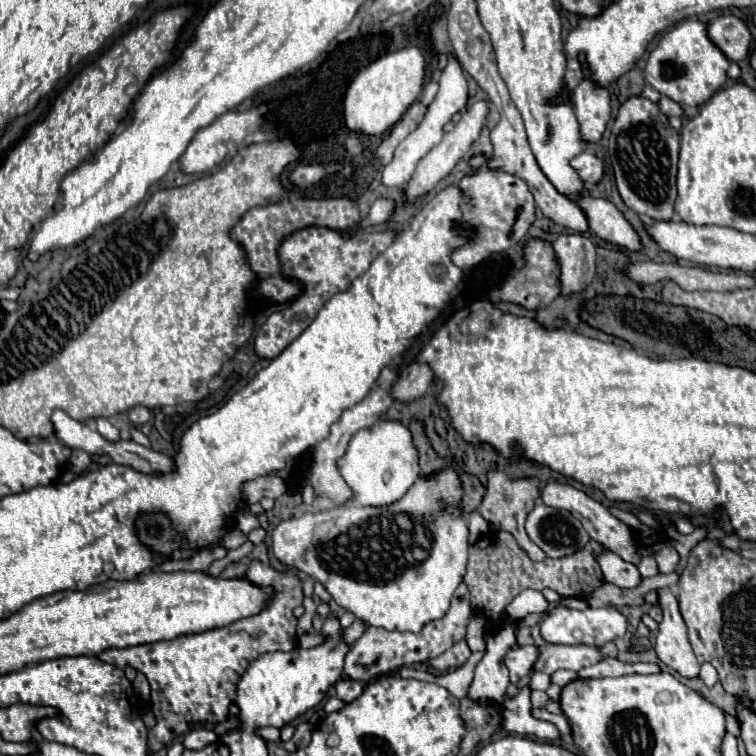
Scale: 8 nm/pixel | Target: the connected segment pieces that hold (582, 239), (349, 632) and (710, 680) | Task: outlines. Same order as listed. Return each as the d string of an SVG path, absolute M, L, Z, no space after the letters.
M579 232L561 234L553 242L557 260L561 262L563 294L583 290L595 276L595 244Z
M355 620L347 630L343 630L343 634L341 634L341 636L343 636L345 644L349 644L349 646L351 646L351 644L353 644L361 634L363 634L363 630L365 630L365 624L363 624L361 620Z
M707 662L701 666L699 678L705 682L707 688L713 688L713 686L719 682L719 678L717 678L717 670L715 670L711 664L707 664Z

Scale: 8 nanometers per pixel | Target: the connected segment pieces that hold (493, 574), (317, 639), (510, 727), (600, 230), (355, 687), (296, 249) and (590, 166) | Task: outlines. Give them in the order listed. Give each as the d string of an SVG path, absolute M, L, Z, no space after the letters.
M503 530L489 532L481 540L477 540L469 548L469 564L465 572L465 584L471 592L471 606L477 608L477 614L493 620L493 622L505 622L505 608L511 604L511 600L525 588L533 590L545 590L551 588L559 596L569 598L587 598L595 588L603 584L603 574L595 562L595 554L603 548L597 542L589 542L583 550L553 560L545 558L543 562L533 562L527 558L527 554L517 546L515 538Z
M309 632L309 634L303 634L299 638L299 646L301 648L315 648L315 646L319 646L323 642L325 642L325 636L319 634L319 632Z
M525 686L515 698L505 700L503 708L501 708L501 730L503 732L513 732L513 734L521 734L521 736L537 736L541 740L557 740L559 738L559 730L545 722L545 720L537 720L533 716L533 706L529 702L529 688Z
M581 198L579 206L585 210L591 232L609 242L629 248L631 252L637 252L641 248L639 236L635 234L633 226L623 218L623 214L607 200L601 198Z
M349 678L339 680L335 688L337 688L337 698L343 700L345 704L357 700L361 696L361 692L363 692L363 684L357 682L357 680L349 680Z
M301 228L293 232L293 236L287 236L279 248L283 276L301 282L303 294L295 298L285 310L273 312L267 318L255 338L255 352L261 358L275 358L277 354L281 354L283 348L287 348L315 320L323 304L337 292L347 290L349 284L357 276L361 276L381 252L385 252L393 238L393 232L357 232L349 242L349 238L331 228Z
M581 152L579 156L575 156L571 160L571 166L575 168L575 172L579 174L579 178L587 184L597 184L603 176L603 164L601 160L593 154L593 152Z

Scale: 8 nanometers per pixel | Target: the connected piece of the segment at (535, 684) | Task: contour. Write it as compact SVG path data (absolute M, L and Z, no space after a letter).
M533 672L531 680L529 680L529 688L531 690L547 690L549 688L549 676L543 672Z

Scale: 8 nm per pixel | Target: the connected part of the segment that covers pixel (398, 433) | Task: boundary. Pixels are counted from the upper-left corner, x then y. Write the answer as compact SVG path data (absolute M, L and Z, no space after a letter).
M379 420L371 430L361 430L353 436L349 450L339 460L339 470L345 482L355 490L357 506L385 506L401 500L419 478L417 450L411 442L411 432L399 422Z

